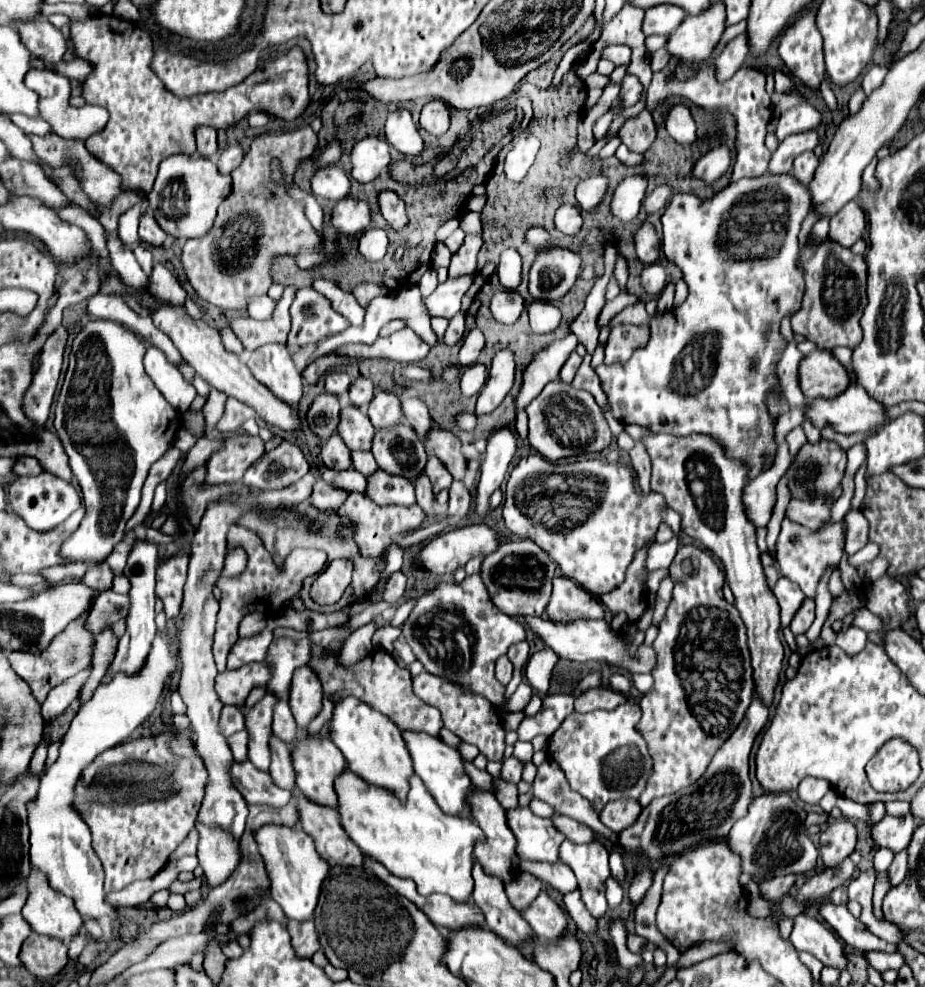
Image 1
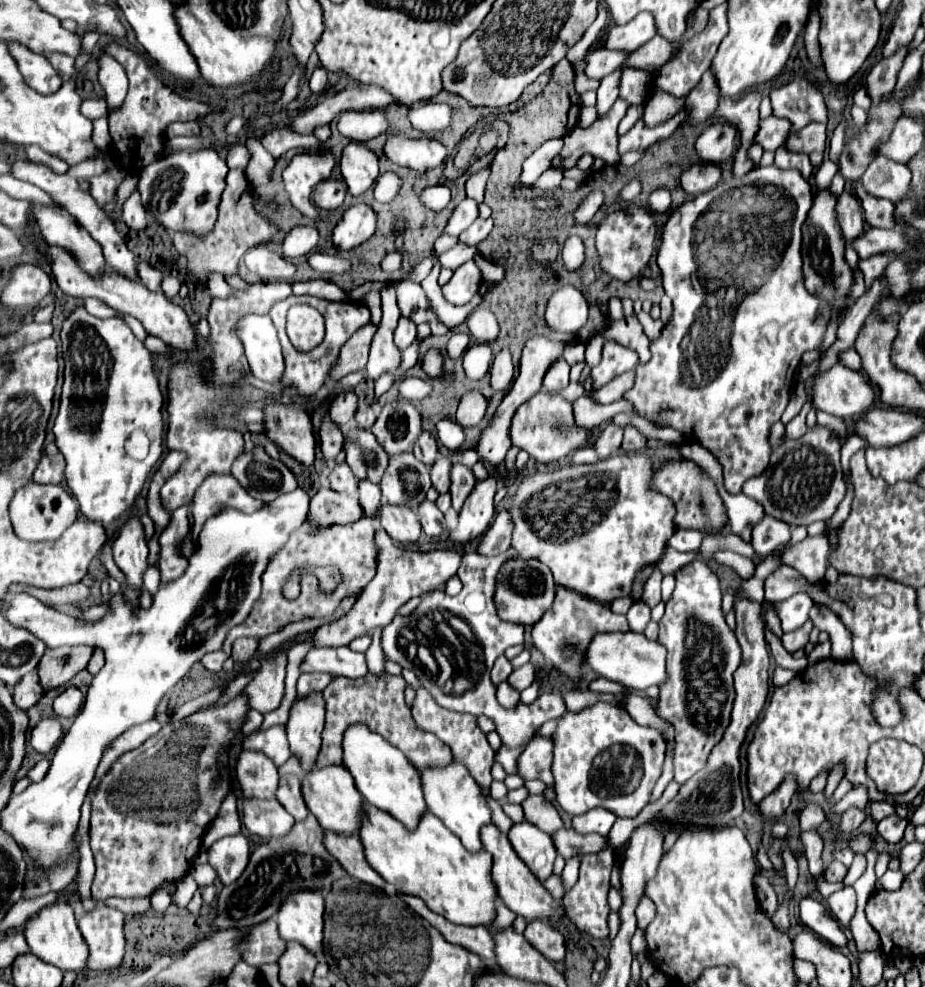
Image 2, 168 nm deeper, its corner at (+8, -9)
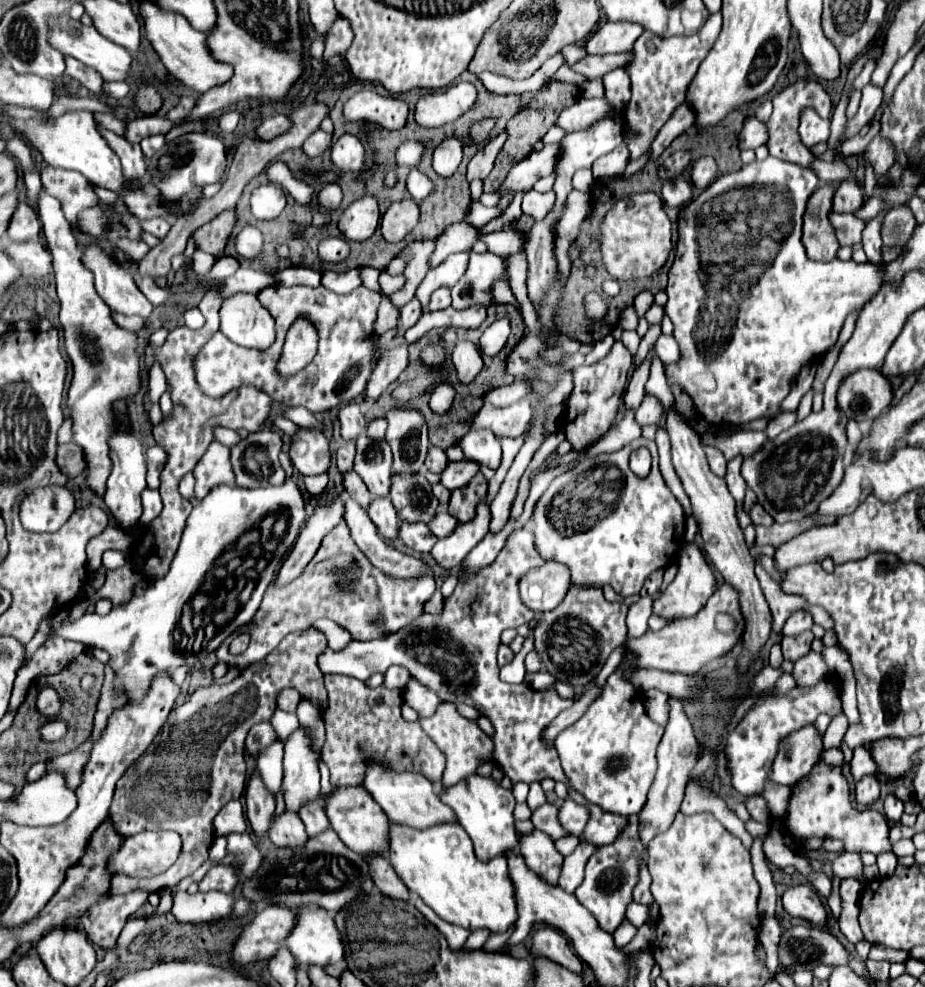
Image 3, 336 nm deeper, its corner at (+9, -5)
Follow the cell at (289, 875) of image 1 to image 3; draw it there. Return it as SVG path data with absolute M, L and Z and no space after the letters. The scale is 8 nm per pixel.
M317 905L297 907L297 927L285 939L287 949L303 965L329 965L343 959L343 941L333 917Z

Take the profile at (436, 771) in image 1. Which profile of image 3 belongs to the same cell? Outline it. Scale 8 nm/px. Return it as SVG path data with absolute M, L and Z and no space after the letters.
M475 773L469 779L461 779L457 785L453 785L453 789L443 789L441 801L453 809L459 825L471 837L477 859L489 861L497 855L505 855L505 851L509 849L517 849L519 839L513 829L515 797L511 791L503 789L497 781Z

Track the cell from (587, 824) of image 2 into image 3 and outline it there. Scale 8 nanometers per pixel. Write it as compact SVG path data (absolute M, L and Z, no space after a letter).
M569 797L559 809L559 821L571 835L579 835L589 821L589 811L585 811L585 807L581 807L579 803L573 803L573 799Z

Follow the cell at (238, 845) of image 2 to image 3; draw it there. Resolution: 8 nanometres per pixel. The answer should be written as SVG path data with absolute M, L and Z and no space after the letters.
M249 833L227 835L227 853L236 855L235 865L241 877L251 878L264 860L264 856L253 845Z

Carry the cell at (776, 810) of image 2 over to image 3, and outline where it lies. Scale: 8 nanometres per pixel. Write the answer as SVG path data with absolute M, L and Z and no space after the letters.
M813 725L795 731L779 747L771 771L771 781L777 785L795 785L803 775L813 769L821 753L821 735Z

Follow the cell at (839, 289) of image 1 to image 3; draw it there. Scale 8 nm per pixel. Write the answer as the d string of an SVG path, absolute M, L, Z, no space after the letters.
M833 185L819 187L809 197L803 215L803 245L807 249L809 259L813 261L833 261L839 251L837 237L833 235L833 225L829 223L833 191Z

